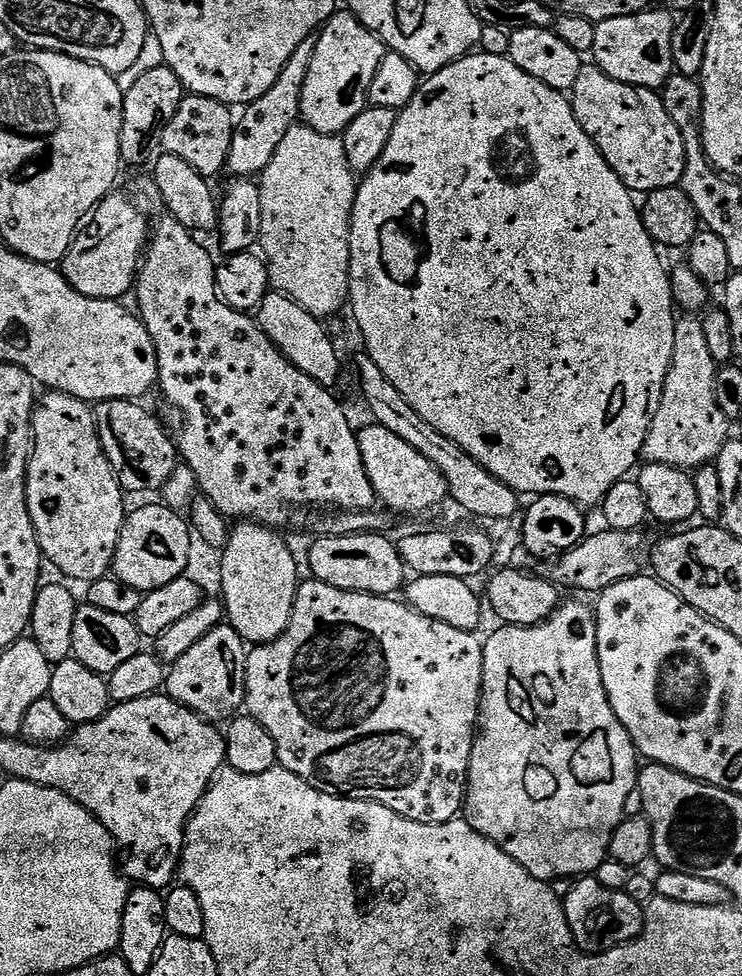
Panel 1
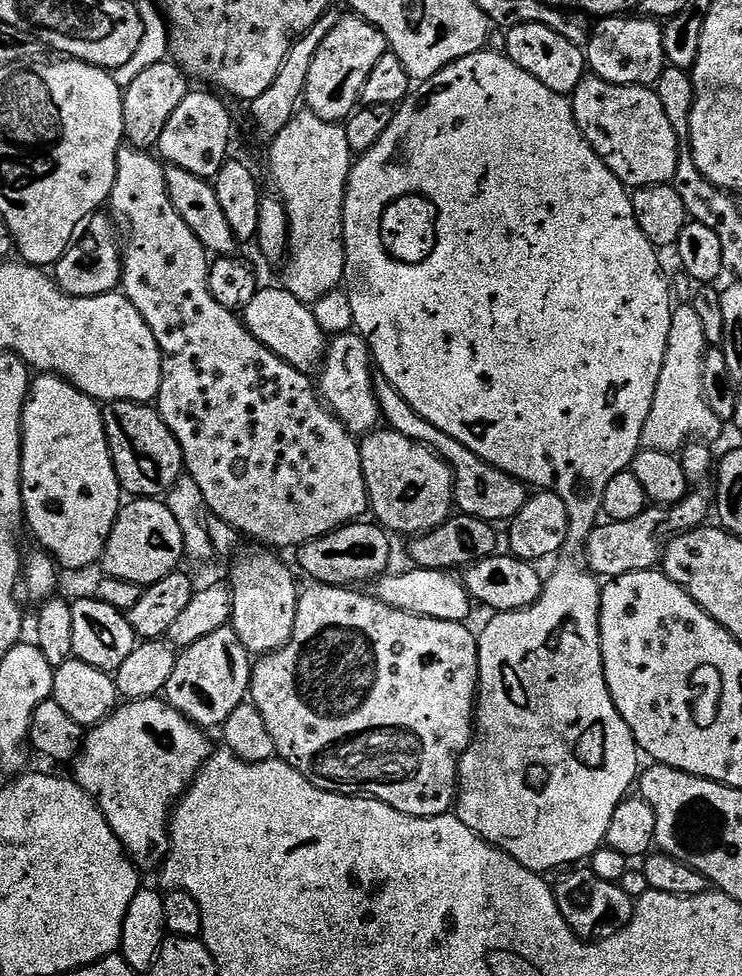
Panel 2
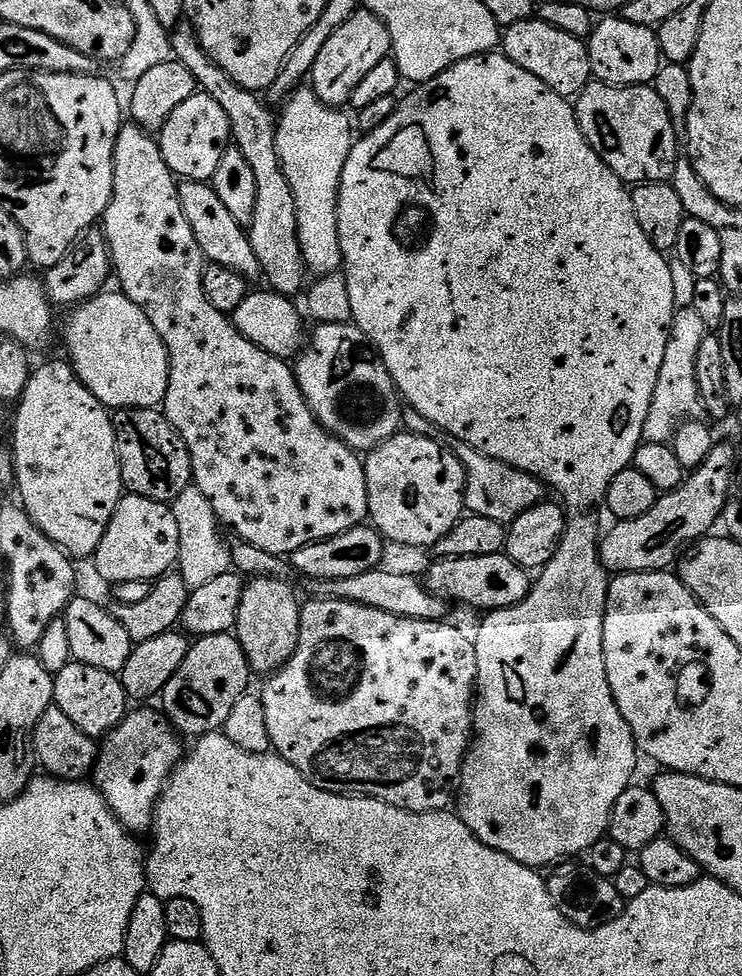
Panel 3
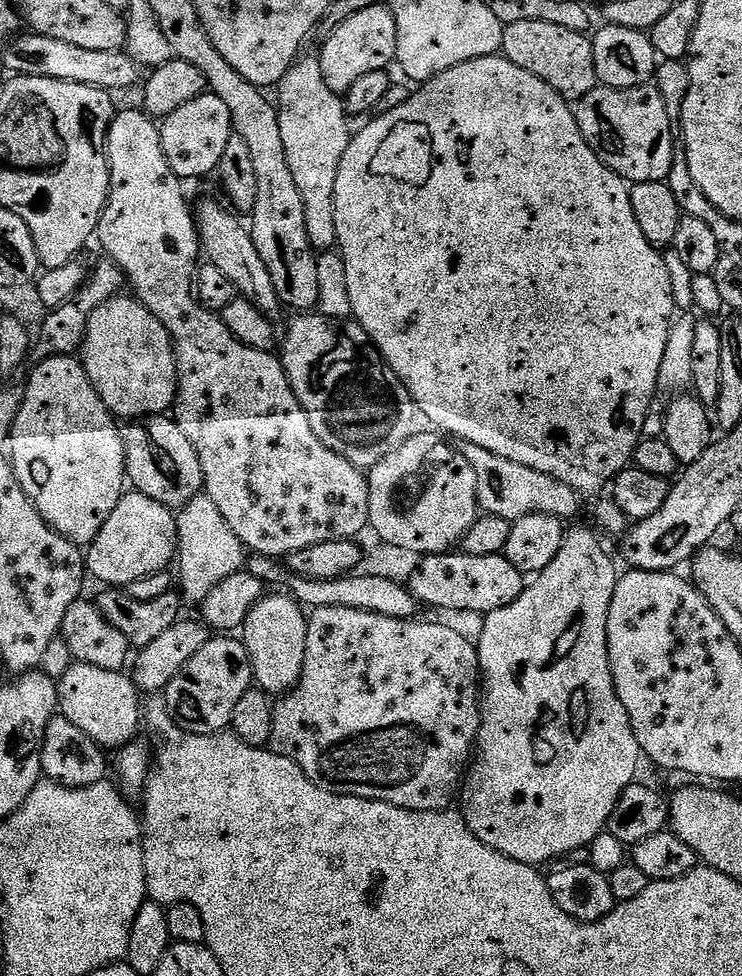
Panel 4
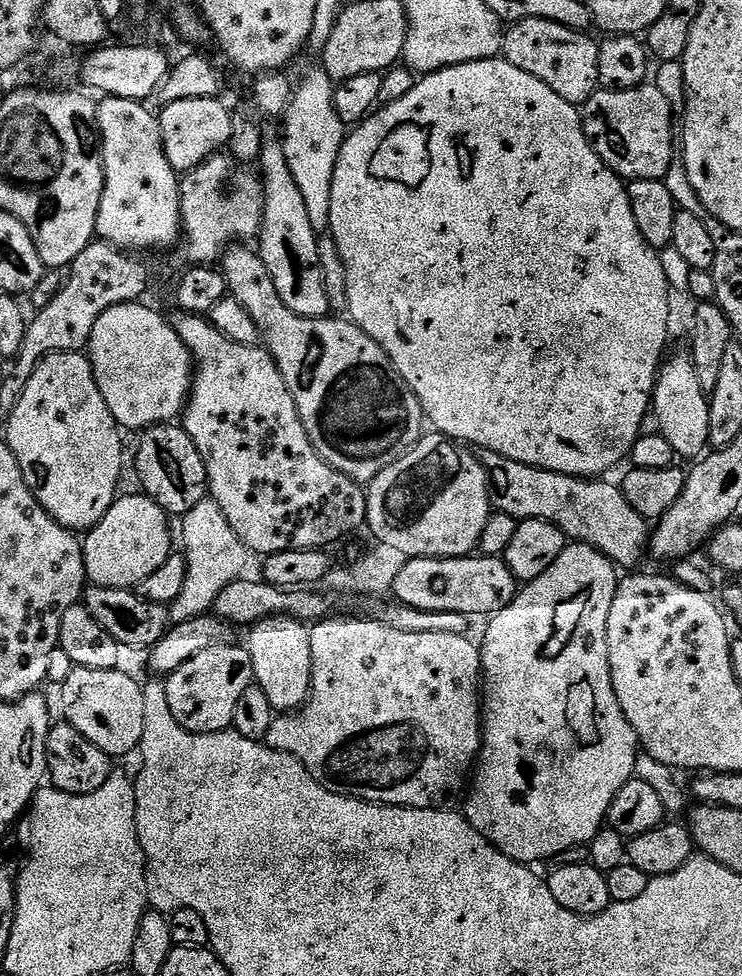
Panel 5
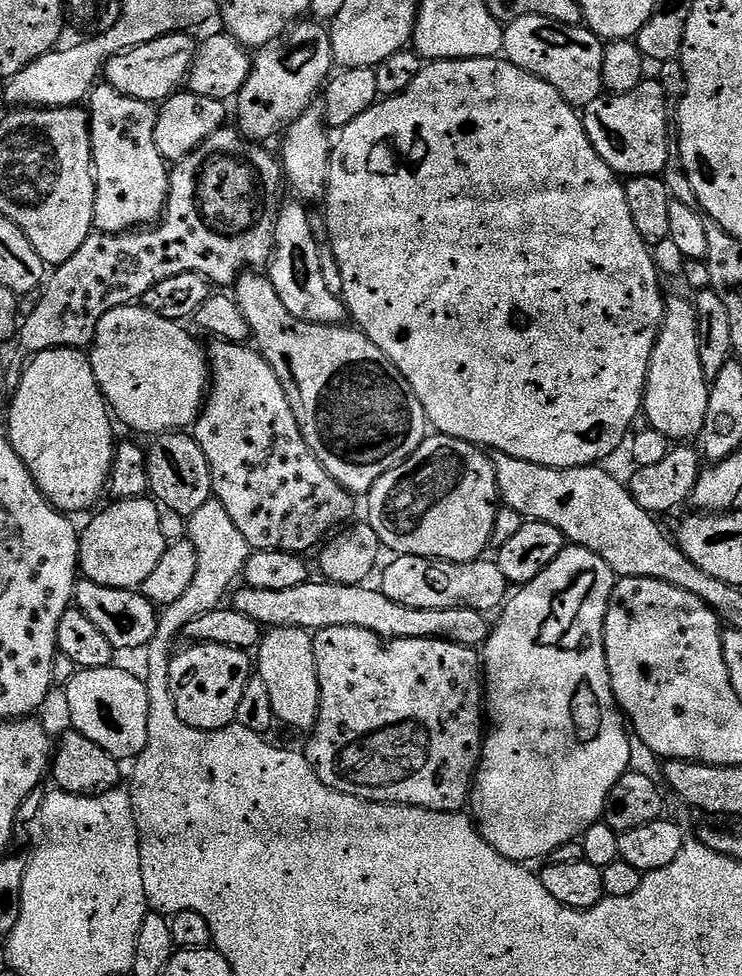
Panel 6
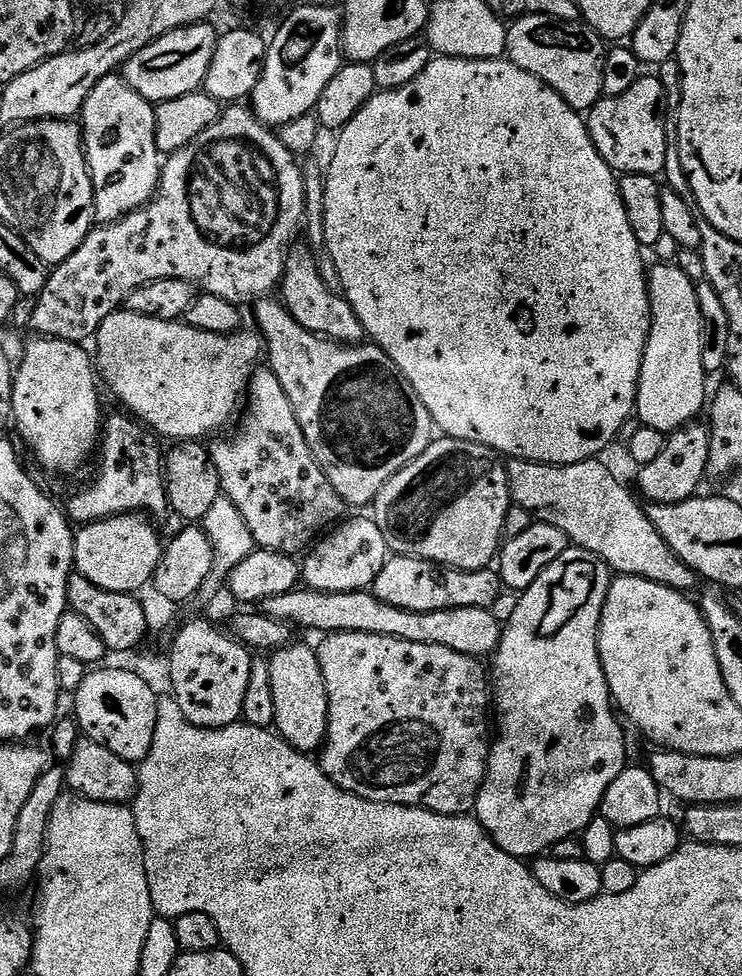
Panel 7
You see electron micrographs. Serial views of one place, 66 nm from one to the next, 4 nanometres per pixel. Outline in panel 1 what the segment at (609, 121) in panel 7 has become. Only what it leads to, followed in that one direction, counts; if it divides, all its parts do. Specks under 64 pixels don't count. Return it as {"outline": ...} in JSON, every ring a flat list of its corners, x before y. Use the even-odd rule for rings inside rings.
{"outline":[[588,62,580,69,570,93,574,118,598,146,602,158,622,178,633,194,647,194,679,185,686,162,682,134,674,126,674,118,666,114,659,91,635,88,633,84,610,78,595,63]]}

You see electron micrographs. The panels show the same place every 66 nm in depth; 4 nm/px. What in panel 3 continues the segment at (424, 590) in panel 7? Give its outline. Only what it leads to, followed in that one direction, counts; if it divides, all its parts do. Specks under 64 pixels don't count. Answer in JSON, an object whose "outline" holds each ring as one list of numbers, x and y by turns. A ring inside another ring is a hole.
{"outline":[[490,554,478,558,440,558,429,565,426,573,426,586,434,595,483,610,521,604,528,597,533,583,529,569,518,566,506,554]]}

